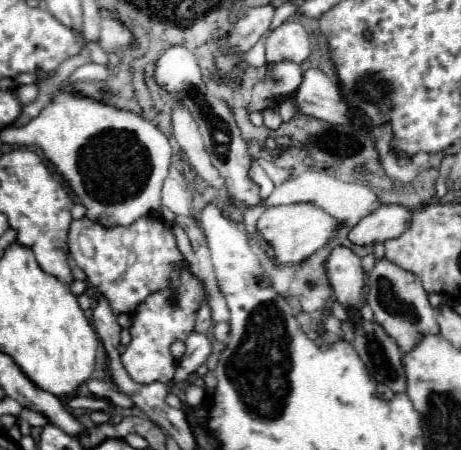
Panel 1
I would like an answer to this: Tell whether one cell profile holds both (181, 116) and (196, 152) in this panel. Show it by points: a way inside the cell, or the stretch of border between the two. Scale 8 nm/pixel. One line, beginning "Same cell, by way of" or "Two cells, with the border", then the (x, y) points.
Same cell, by way of (188, 134)

